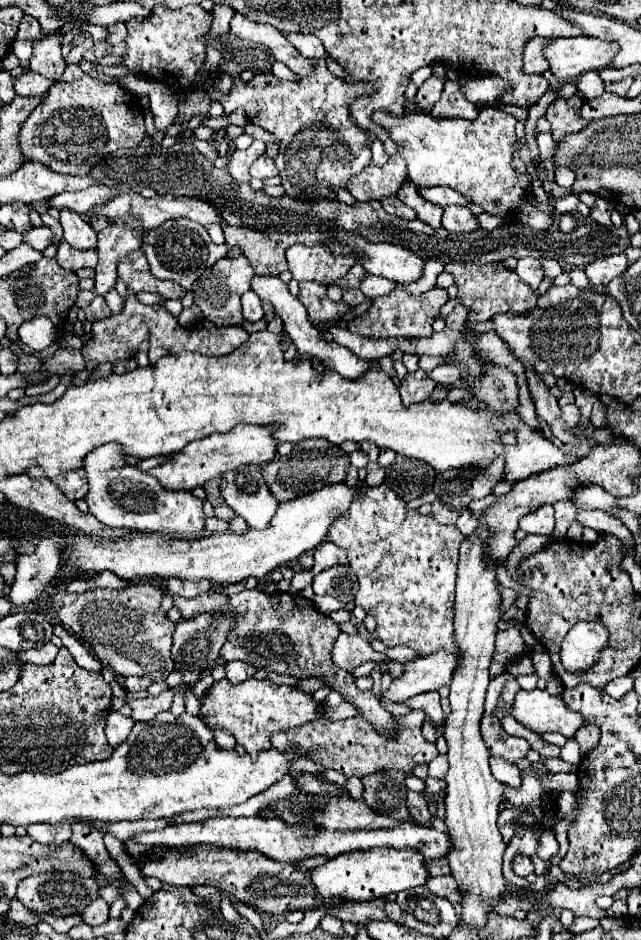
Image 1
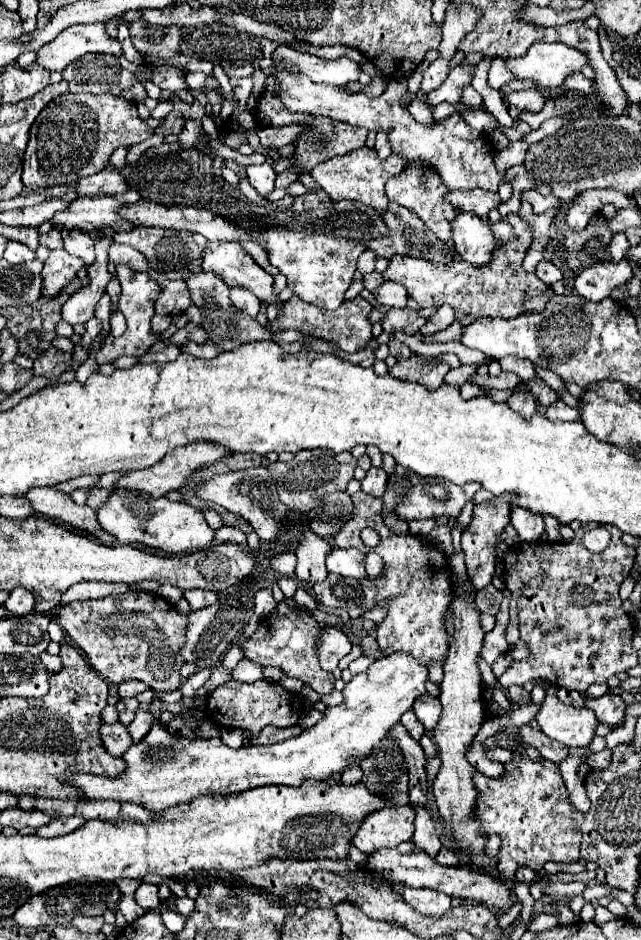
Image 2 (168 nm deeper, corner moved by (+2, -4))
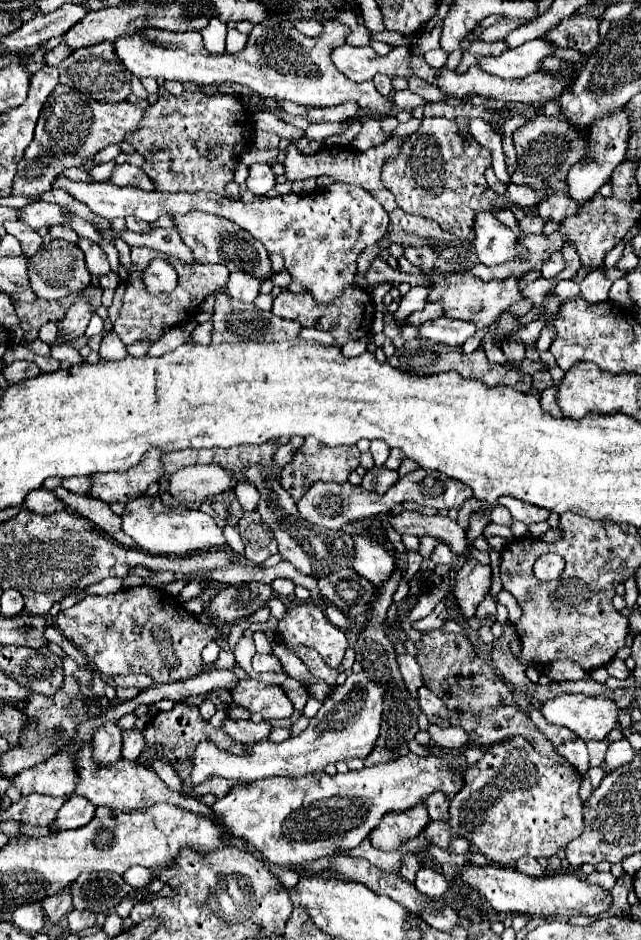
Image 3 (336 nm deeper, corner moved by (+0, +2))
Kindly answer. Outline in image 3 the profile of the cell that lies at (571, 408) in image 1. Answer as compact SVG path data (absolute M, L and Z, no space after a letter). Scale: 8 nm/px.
M551 386L551 388L547 388L547 390L541 394L541 406L543 406L545 412L551 412L553 416L563 414L561 408L559 408L559 404L557 404L557 386Z

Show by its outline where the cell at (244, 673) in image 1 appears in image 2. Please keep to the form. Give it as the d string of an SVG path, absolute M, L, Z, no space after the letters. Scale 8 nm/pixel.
M243 658L235 670L233 670L233 678L235 680L241 680L241 682L255 682L255 680L261 680L263 678L263 666L253 662L253 660L247 660Z

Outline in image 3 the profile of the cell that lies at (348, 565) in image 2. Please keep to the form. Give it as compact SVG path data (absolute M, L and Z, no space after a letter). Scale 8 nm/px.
M353 536L353 542L355 542L353 570L359 576L373 582L375 586L385 582L395 570L393 554L385 546L369 540L367 536Z

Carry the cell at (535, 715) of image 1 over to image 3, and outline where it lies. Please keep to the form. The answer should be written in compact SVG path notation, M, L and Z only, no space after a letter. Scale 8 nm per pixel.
M565 694L547 700L541 714L547 722L569 728L585 742L603 740L617 722L617 704L611 696Z

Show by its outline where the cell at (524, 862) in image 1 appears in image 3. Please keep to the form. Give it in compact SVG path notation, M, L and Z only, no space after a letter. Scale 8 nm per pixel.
M521 856L517 860L517 870L523 872L523 874L527 874L527 876L533 876L533 878L543 876L543 868L539 866L539 862L533 856Z

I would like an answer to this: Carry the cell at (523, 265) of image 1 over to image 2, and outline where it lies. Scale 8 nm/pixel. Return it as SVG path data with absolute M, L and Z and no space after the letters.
M541 260L541 262L537 264L535 276L537 276L539 280L543 280L547 286L551 286L551 284L557 282L557 272L561 272L561 270L559 270L555 264L551 264L549 260Z

